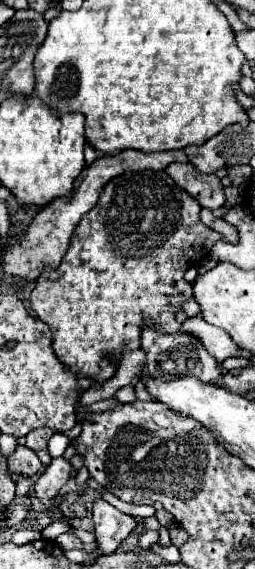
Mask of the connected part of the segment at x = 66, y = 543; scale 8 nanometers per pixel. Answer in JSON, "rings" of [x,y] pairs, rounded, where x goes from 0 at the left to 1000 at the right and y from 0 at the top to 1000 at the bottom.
{"rings":[[[263,933],[263,937],[231,940],[216,951],[224,951],[224,954],[231,954],[231,961],[239,961],[239,965],[255,965],[255,968],[263,968],[263,965],[302,965],[302,961],[318,958],[318,951],[310,951],[278,933]]]}

